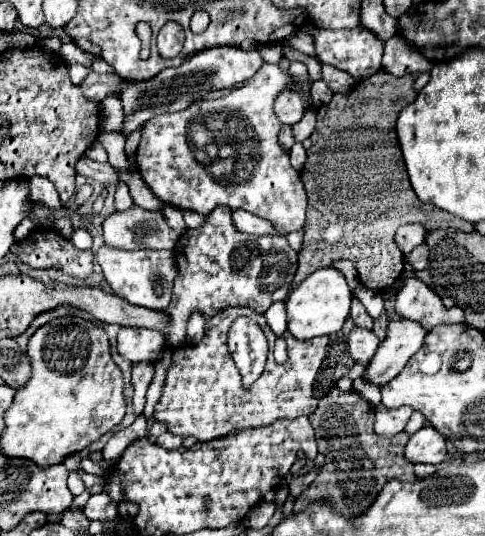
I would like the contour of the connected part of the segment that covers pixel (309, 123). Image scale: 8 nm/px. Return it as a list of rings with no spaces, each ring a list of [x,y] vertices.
[[[308,111],[304,114],[301,121],[293,125],[293,134],[295,142],[302,143],[309,138],[315,129],[316,114],[314,111]]]

